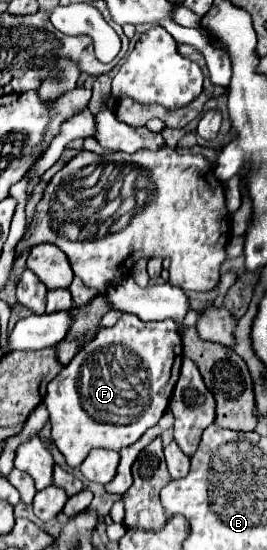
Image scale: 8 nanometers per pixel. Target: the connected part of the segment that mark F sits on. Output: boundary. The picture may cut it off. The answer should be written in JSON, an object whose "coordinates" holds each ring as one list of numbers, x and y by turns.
{"coordinates":[[123,315,113,327,107,327,107,329,101,329,97,333,97,337,87,345,83,347,73,359,71,363,61,371,61,375,57,375,49,387,47,387,47,397,45,397,45,405,47,405,47,411,49,411,49,419,51,419,51,439,53,443,57,445,57,449,65,455,67,459,67,465,69,467,79,467,85,457,89,455,91,449,97,449,97,447,103,447,103,449,113,449,113,451,121,451,123,447,129,447,133,445,147,429,151,429,163,415,163,411,167,409,169,405,169,397,173,393,173,387,179,379,179,369,175,365,175,375,173,375,173,363,183,359,183,353,181,353,181,335,177,331,177,327,173,327,173,321,141,321,137,315]]}

